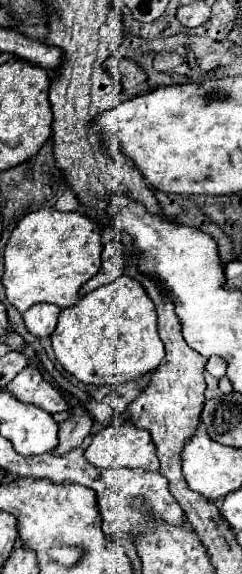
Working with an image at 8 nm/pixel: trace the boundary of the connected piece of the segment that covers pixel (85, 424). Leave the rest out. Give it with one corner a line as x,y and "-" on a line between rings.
70,401
70,409
72,409
72,417
64,423
60,423
60,431
58,431
58,439
60,445
56,445
54,455
66,455
72,449
80,447
84,443
84,439
90,435
90,427
92,427
92,417
82,409
80,403

